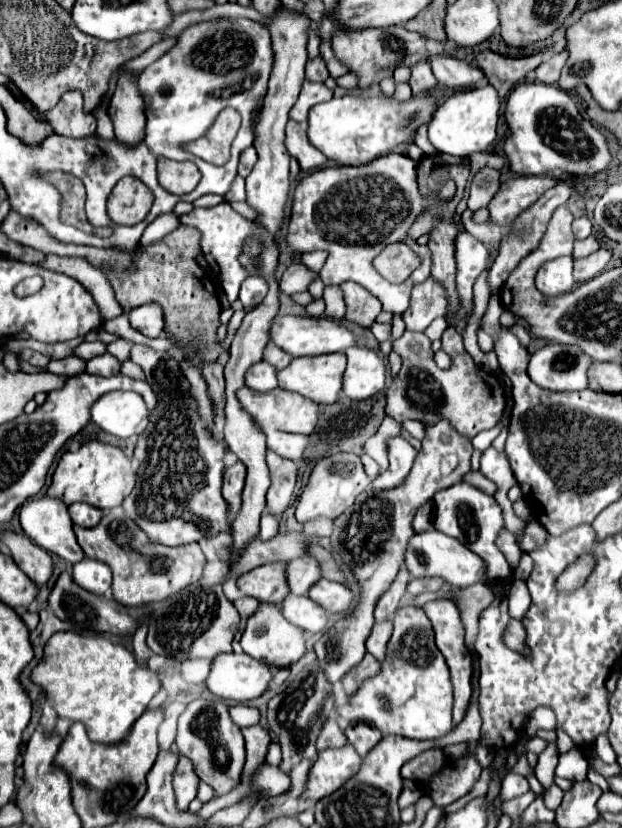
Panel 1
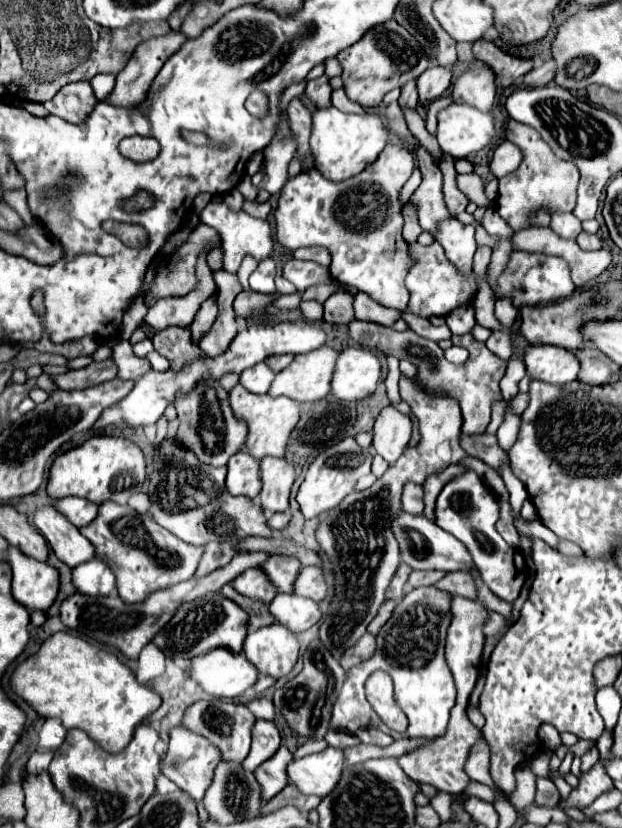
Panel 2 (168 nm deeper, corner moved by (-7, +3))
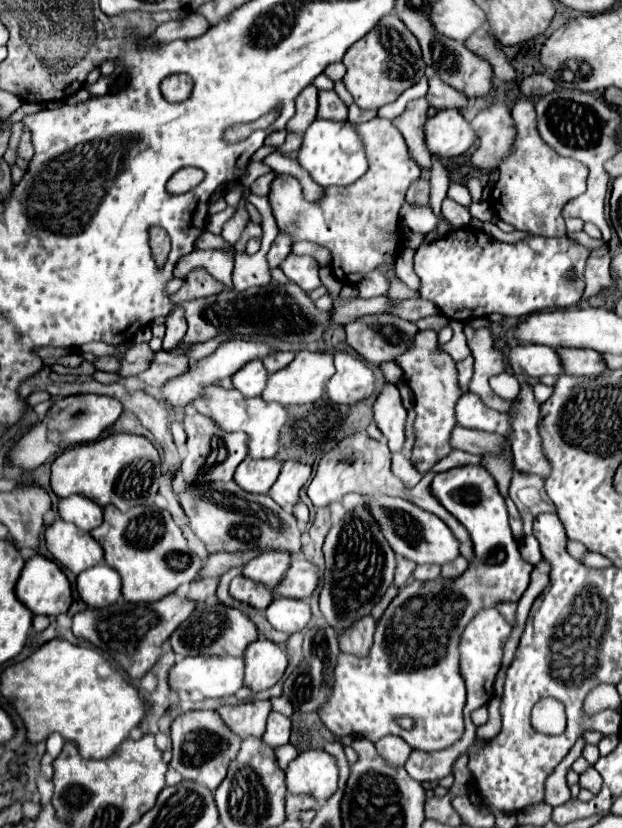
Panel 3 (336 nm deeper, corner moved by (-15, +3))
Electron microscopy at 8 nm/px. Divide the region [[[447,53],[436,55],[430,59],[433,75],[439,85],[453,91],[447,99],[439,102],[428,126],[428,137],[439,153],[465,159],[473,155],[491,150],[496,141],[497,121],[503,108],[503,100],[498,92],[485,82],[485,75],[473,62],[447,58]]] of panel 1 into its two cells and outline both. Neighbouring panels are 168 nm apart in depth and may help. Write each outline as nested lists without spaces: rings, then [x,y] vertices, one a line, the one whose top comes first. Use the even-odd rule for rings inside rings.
[[[447,53],[436,55],[430,59],[433,75],[439,81],[439,85],[451,89],[453,92],[472,89],[485,84],[485,75],[473,62],[459,60],[459,58],[447,58]]]
[[[488,82],[472,89],[453,92],[450,97],[439,102],[437,110],[435,110],[428,124],[429,140],[439,153],[460,157],[461,159],[468,158],[473,153],[489,151],[496,141],[497,121],[502,108],[503,100],[499,98],[498,92]]]

